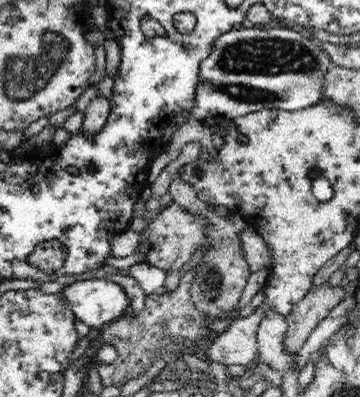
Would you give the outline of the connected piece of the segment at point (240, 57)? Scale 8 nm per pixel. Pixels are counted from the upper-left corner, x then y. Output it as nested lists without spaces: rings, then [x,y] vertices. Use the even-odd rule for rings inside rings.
[[[232,29],[219,36],[212,52],[200,64],[198,86],[196,86],[195,105],[192,118],[206,121],[207,118],[234,120],[262,110],[284,110],[294,112],[314,106],[320,101],[323,92],[323,81],[335,65],[321,44],[313,36],[301,29]]]

